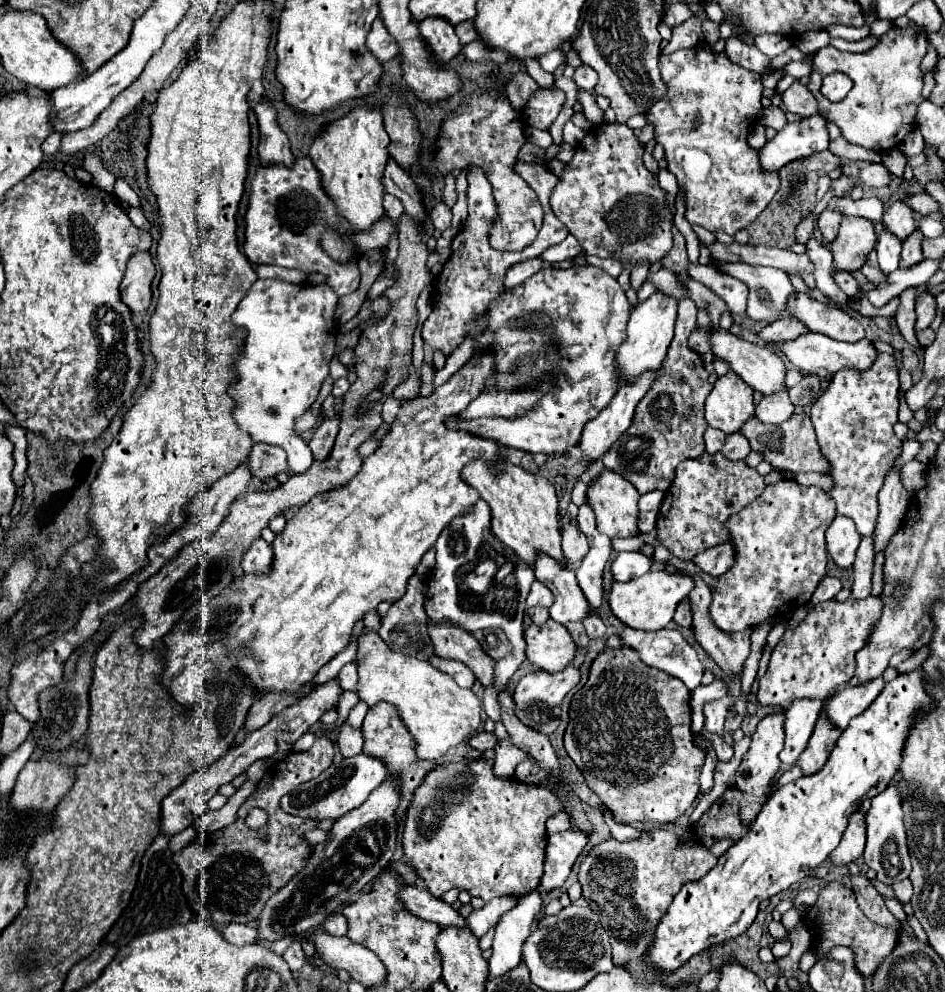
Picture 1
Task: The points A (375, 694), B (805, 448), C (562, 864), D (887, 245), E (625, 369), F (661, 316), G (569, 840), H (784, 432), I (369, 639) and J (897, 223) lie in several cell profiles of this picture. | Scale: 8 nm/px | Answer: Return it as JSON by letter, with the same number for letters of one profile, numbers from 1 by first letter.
{"A":1,"B":2,"C":3,"D":4,"E":5,"F":5,"G":3,"H":2,"I":1,"J":6}

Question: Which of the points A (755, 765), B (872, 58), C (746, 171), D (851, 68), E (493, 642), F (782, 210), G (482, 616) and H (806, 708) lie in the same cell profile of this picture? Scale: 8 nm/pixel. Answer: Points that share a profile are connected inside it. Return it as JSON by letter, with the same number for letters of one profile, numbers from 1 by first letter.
{"A":1,"B":2,"C":3,"D":2,"E":4,"F":5,"G":6,"H":7}

